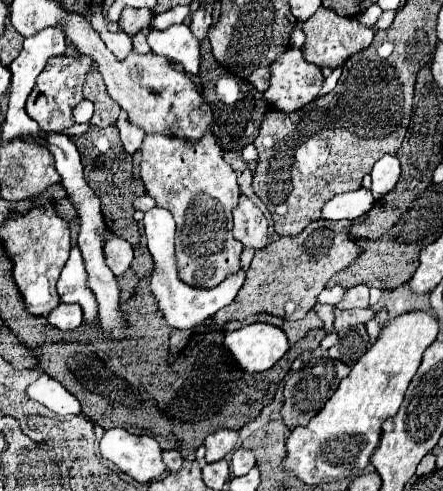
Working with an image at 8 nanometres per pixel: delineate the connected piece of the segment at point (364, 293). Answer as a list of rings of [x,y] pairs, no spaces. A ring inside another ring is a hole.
[[[359,285],[353,289],[347,289],[343,299],[337,303],[337,309],[351,309],[351,307],[369,307],[369,287],[367,285]]]

